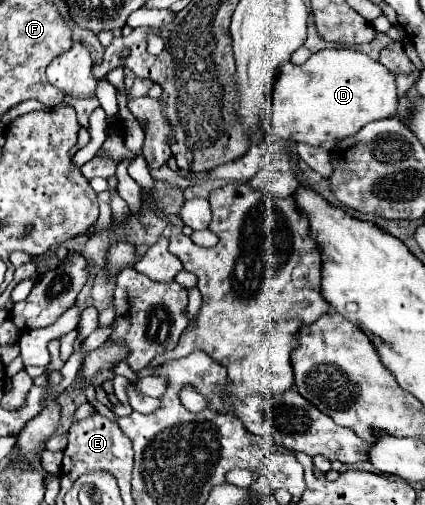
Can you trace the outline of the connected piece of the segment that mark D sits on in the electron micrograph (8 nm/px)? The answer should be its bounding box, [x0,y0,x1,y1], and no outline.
[269,48,397,150]

